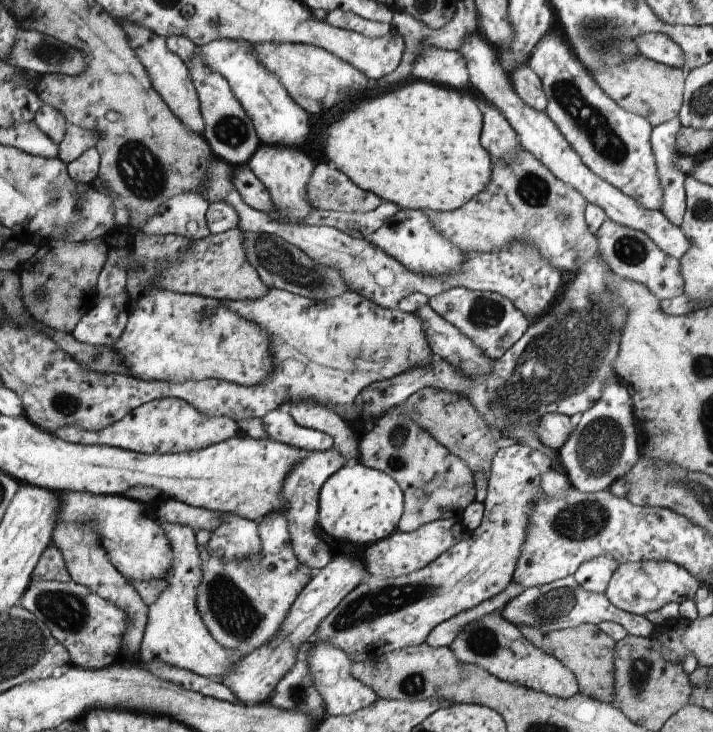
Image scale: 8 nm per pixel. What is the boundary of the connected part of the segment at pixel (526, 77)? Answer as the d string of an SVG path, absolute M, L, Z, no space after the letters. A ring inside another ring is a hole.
M527 64L510 72L513 89L529 107L538 112L545 112L548 106L548 95L545 93L541 78Z

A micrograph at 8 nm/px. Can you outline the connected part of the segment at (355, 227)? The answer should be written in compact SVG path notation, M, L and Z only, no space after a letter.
M386 201L369 213L345 213L342 211L325 211L316 208L305 219L304 224L328 225L352 235L354 238L369 239L382 225L398 212L399 206Z

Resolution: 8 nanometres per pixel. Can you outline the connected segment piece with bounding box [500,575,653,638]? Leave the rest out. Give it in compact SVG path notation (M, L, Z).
M574 575L552 581L544 586L528 587L521 595L510 600L509 604L500 610L500 614L519 628L534 627L546 633L584 623L598 625L604 620L612 620L620 624L628 635L653 637L653 626L644 615L620 610L606 598L605 594L594 594L584 590L580 585L576 585Z

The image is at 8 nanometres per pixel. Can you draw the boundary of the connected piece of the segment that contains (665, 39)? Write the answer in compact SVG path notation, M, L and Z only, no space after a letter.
M646 33L636 37L632 42L637 44L643 57L684 70L684 51L669 36L662 33Z

